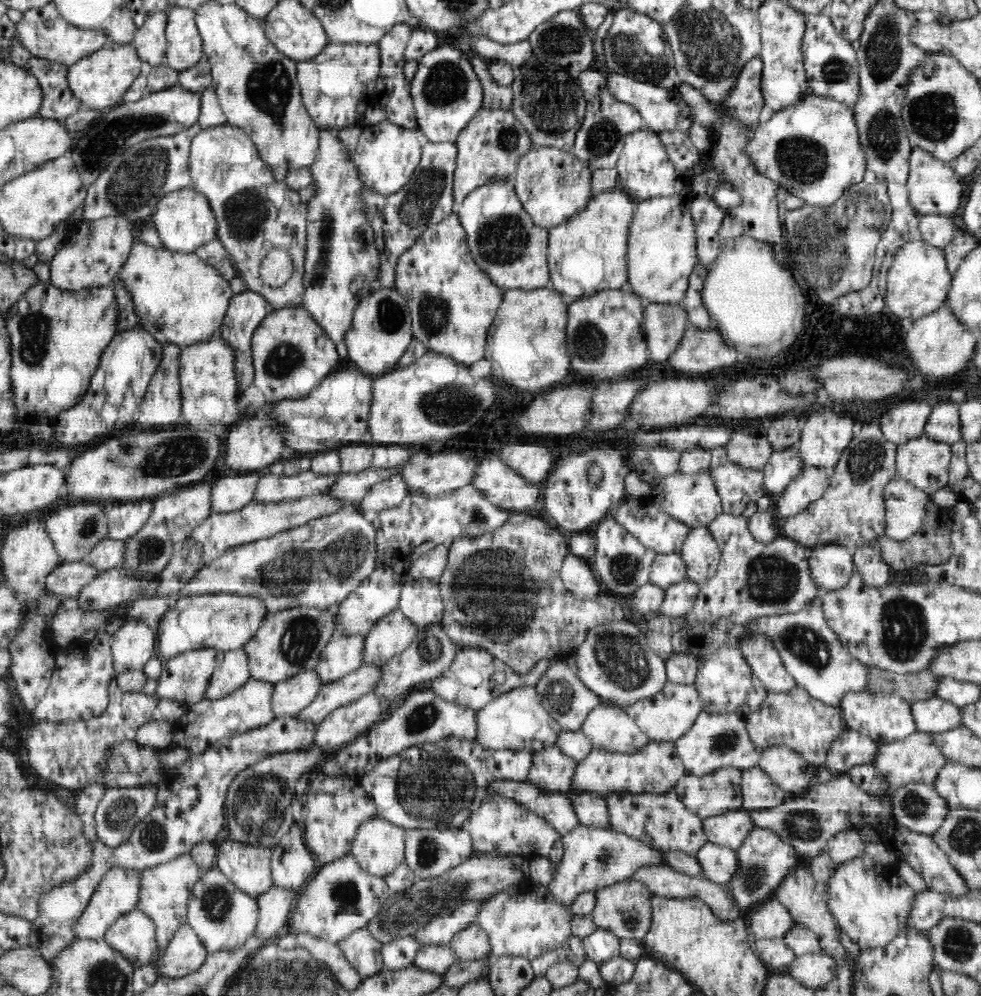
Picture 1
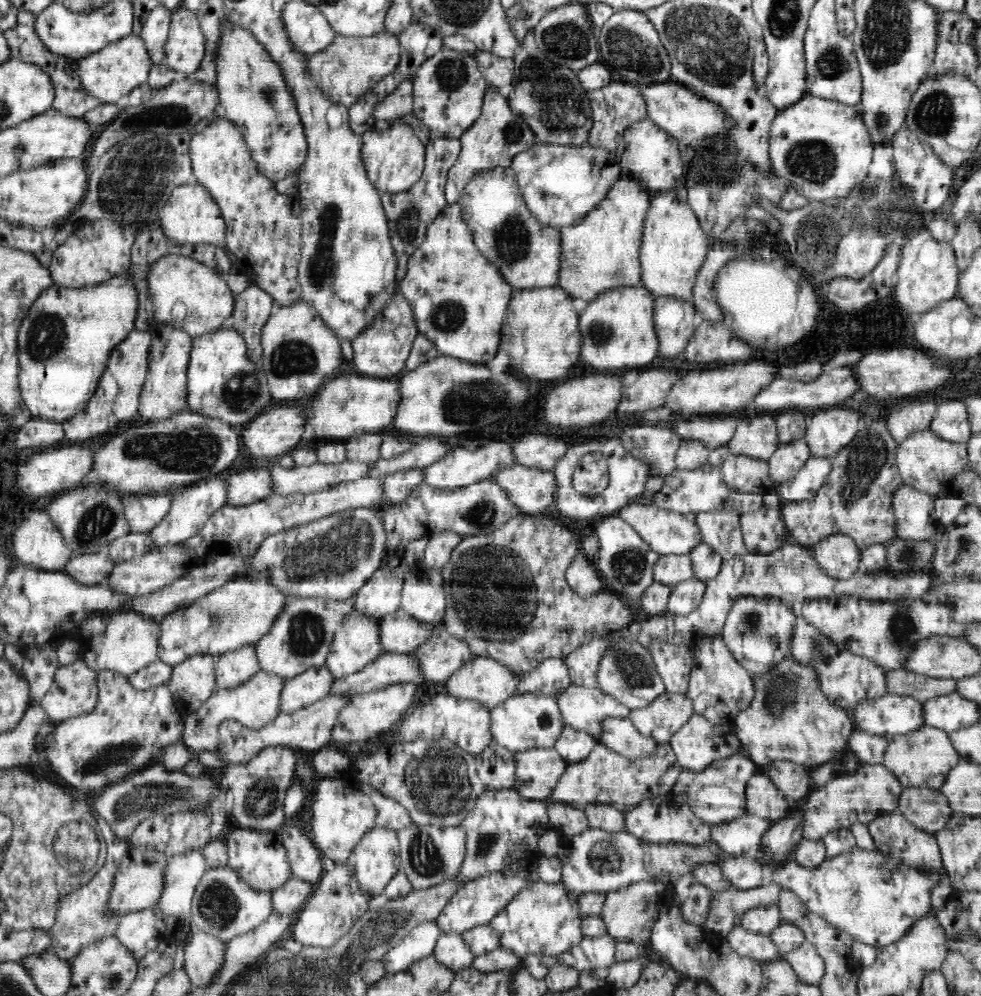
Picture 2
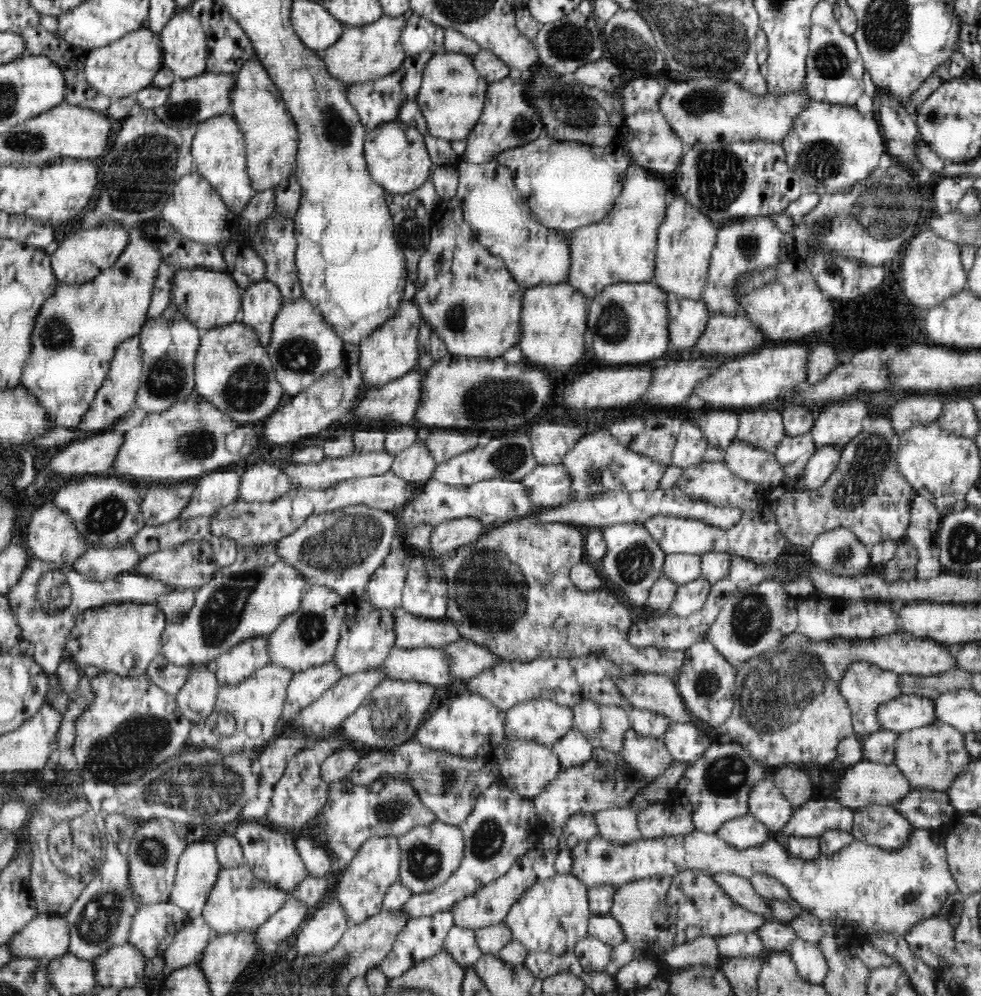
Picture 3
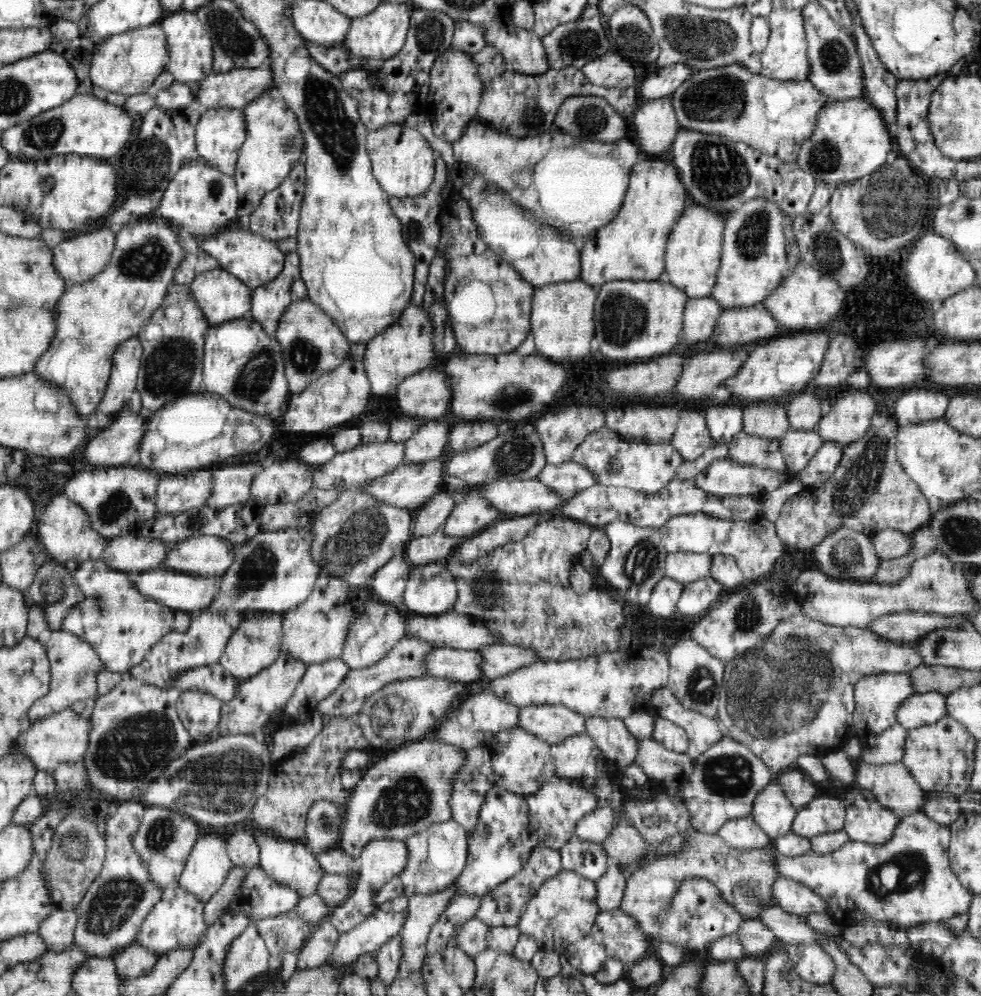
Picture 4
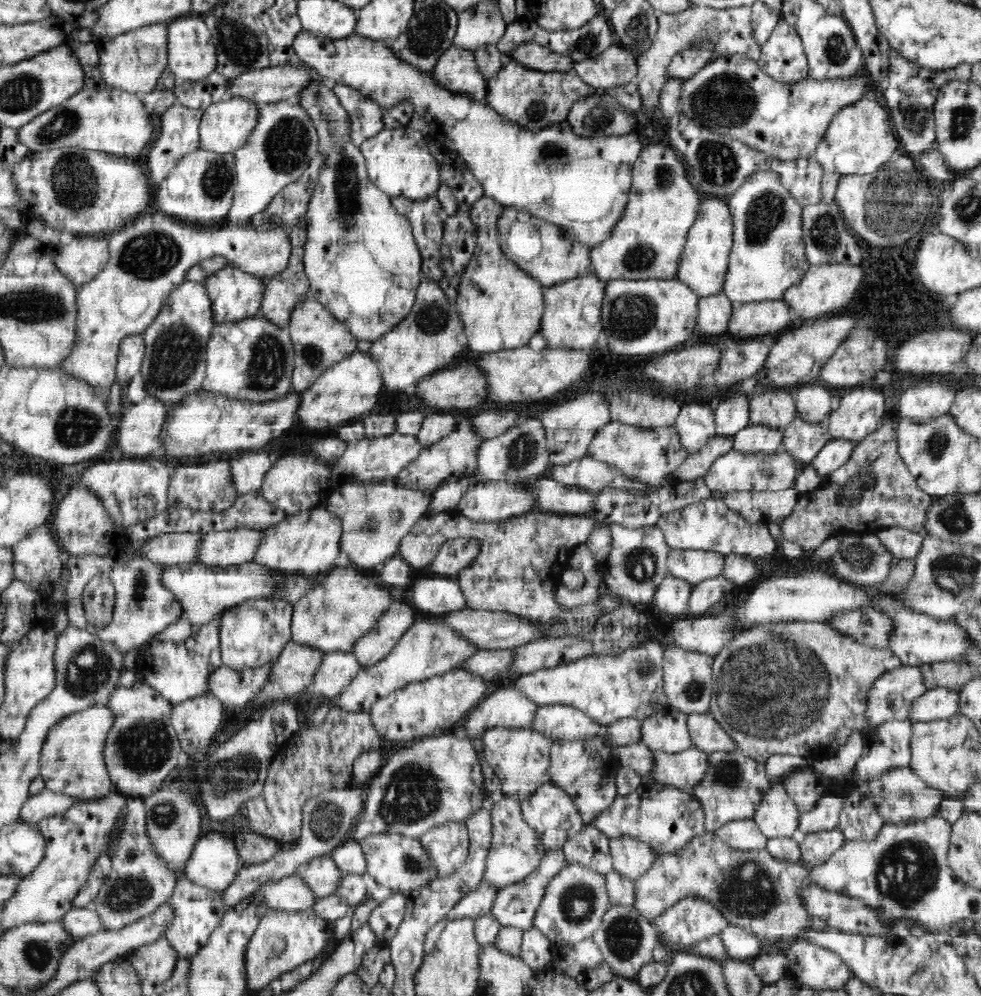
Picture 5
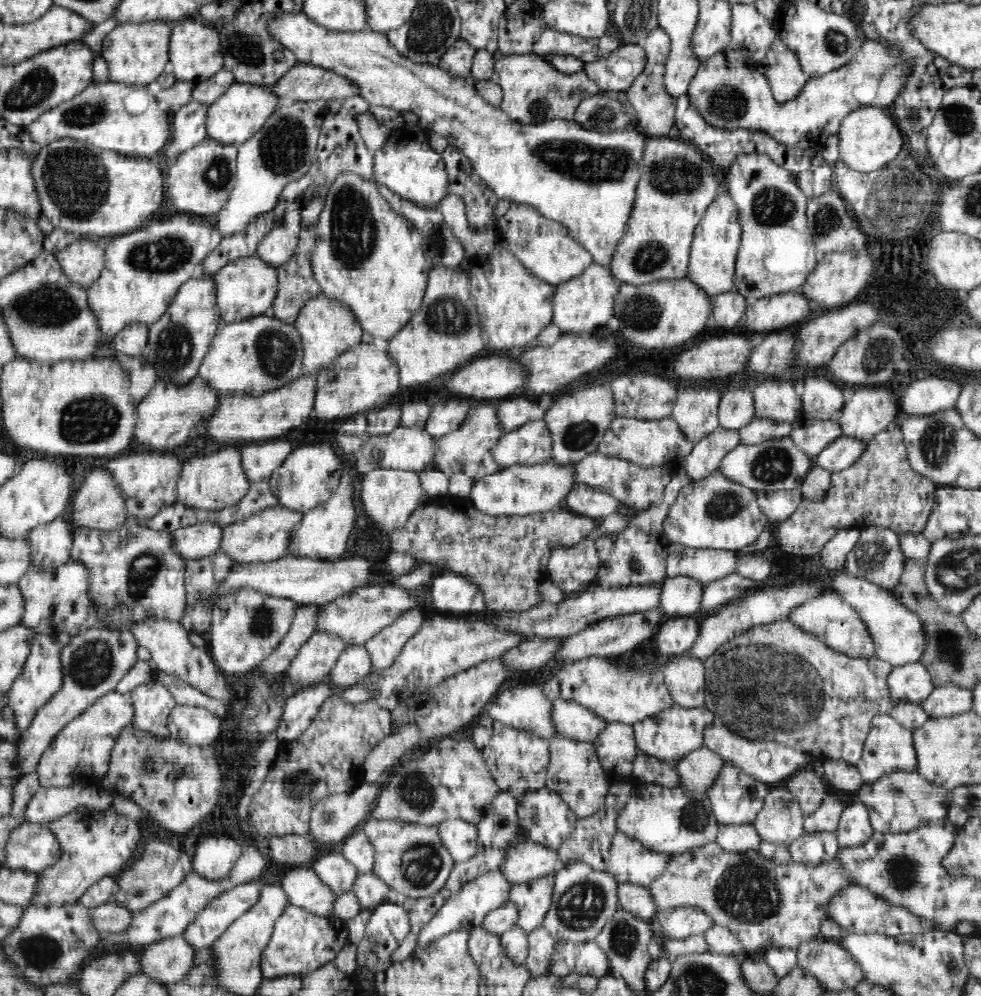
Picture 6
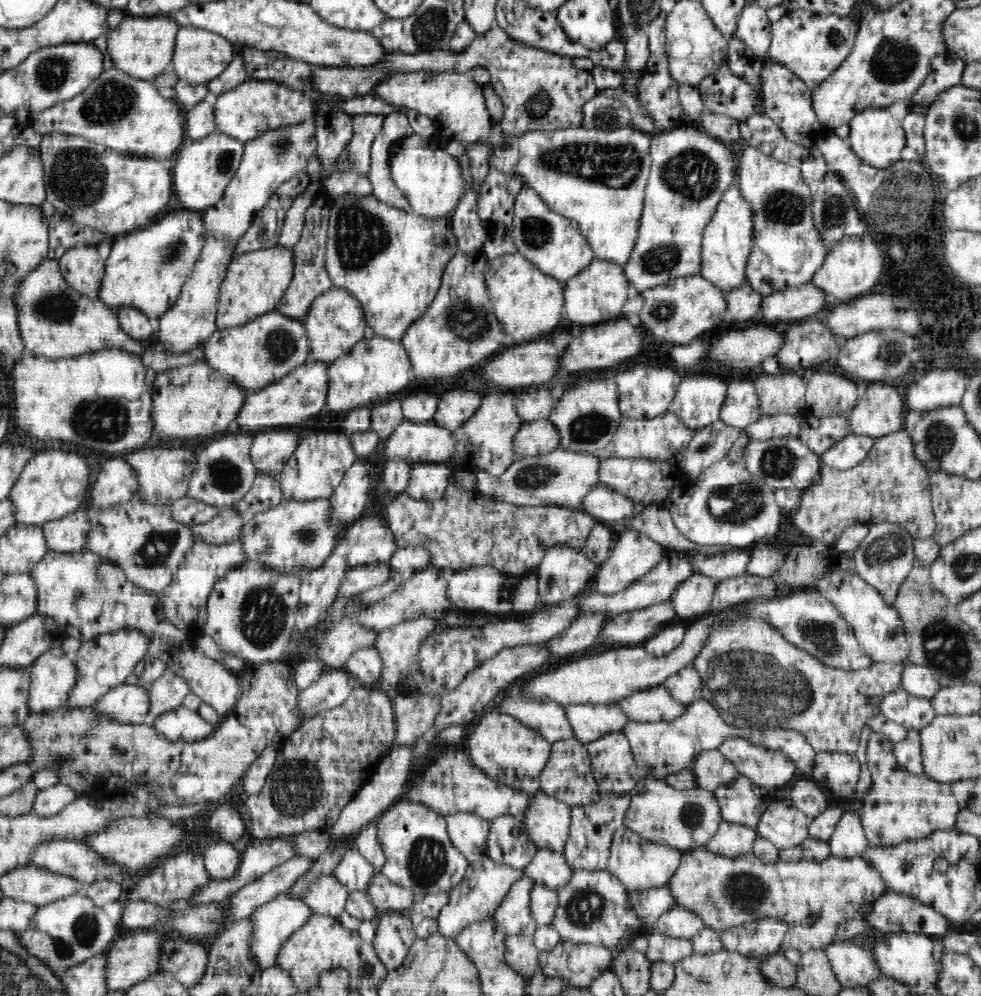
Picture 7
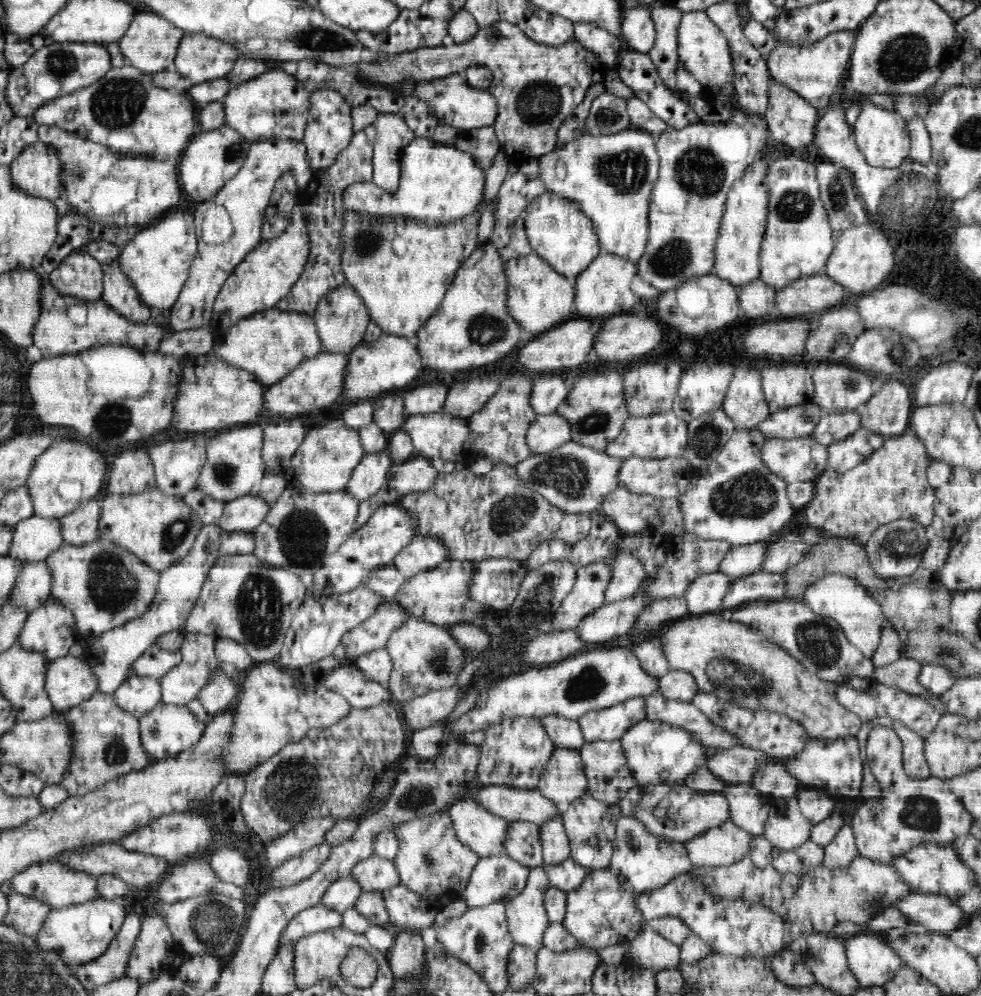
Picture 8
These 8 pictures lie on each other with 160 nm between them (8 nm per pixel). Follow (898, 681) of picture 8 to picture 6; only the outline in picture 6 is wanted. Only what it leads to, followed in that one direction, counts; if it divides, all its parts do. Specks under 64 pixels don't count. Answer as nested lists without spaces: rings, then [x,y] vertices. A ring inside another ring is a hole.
[[[780,620],[778,623],[766,624],[764,626],[756,626],[744,631],[741,635],[732,640],[728,640],[726,644],[722,644],[716,650],[713,656],[707,657],[703,662],[705,674],[708,676],[708,684],[710,684],[710,696],[714,703],[714,723],[716,726],[726,727],[730,732],[736,733],[738,736],[744,737],[750,741],[776,741],[782,742],[783,746],[794,746],[795,750],[802,750],[802,753],[812,752],[816,754],[819,760],[834,759],[844,760],[848,764],[857,765],[860,762],[863,747],[867,734],[871,729],[872,719],[876,715],[889,714],[888,706],[888,676],[893,670],[893,665],[878,659],[876,656],[870,658],[850,657],[848,654],[838,653],[828,648],[824,642],[812,637],[812,634],[804,632],[804,629],[796,627],[788,620]]]

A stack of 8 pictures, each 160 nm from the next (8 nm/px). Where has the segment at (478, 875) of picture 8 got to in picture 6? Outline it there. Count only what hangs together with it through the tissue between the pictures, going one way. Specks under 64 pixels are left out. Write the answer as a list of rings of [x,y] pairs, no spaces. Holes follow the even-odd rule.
[[[500,869],[479,874],[474,880],[464,883],[460,888],[460,892],[446,901],[430,919],[430,922],[425,924],[418,932],[417,950],[427,947],[433,940],[448,934],[448,932],[471,930],[474,927],[480,927],[488,913],[500,908],[509,900],[509,893],[513,885],[508,882],[508,879],[504,878]]]

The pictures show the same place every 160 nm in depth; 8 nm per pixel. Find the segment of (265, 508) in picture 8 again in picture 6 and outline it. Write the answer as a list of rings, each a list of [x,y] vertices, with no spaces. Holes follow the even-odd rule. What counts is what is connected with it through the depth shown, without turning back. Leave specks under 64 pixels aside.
[[[206,521],[182,527],[170,532],[172,551],[182,559],[198,560],[214,554],[220,549],[222,527],[218,523]]]

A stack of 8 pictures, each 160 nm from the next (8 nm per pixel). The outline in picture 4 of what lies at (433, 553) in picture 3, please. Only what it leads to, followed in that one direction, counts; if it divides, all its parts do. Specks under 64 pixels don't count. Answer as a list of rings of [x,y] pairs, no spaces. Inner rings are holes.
[[[469,492],[468,496],[465,496],[459,503],[455,504],[442,529],[444,529],[444,533],[448,537],[470,538],[501,519],[502,514],[500,514],[500,511],[496,511],[494,507],[488,506],[488,502],[480,498],[480,492]]]

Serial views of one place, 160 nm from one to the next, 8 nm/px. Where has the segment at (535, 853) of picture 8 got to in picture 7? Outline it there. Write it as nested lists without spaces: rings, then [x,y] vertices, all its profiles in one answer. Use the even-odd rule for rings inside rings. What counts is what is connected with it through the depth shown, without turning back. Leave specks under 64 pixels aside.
[[[504,814],[490,821],[486,856],[492,861],[522,869],[532,862],[536,850],[521,817]]]

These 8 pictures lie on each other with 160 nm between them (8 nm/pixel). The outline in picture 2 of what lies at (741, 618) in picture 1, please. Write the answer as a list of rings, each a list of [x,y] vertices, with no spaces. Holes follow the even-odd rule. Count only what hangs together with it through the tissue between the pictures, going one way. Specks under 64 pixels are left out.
[[[714,511],[714,512],[699,512],[693,517],[699,526],[703,540],[709,544],[722,559],[720,572],[716,578],[705,582],[706,588],[701,604],[693,610],[692,613],[685,617],[671,616],[670,614],[654,615],[648,618],[648,626],[646,632],[650,631],[650,638],[654,642],[664,642],[673,644],[684,644],[690,648],[694,647],[694,638],[698,642],[702,642],[702,638],[717,637],[728,620],[728,614],[735,606],[735,600],[743,596],[753,596],[758,599],[776,598],[780,599],[781,604],[786,604],[795,611],[798,617],[801,615],[801,607],[805,600],[820,599],[824,597],[842,596],[864,596],[868,600],[896,600],[897,597],[920,597],[924,596],[924,592],[928,592],[933,584],[937,584],[938,580],[928,576],[928,574],[917,574],[916,576],[908,576],[907,578],[896,580],[885,573],[885,576],[880,576],[878,573],[870,574],[870,576],[856,576],[848,580],[838,580],[824,574],[820,565],[816,563],[812,552],[804,550],[804,546],[795,544],[794,542],[786,542],[780,548],[772,550],[772,552],[748,552],[743,541],[743,531],[740,524],[740,513],[738,511]]]

